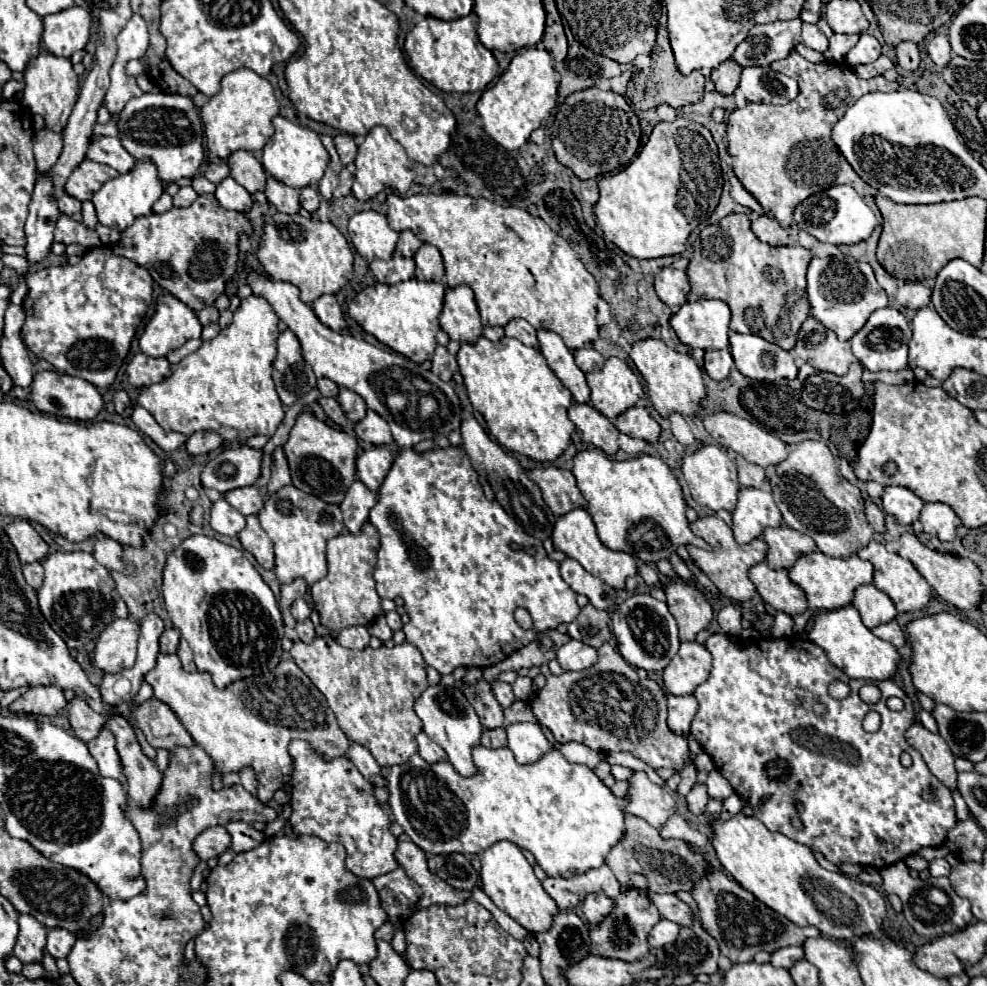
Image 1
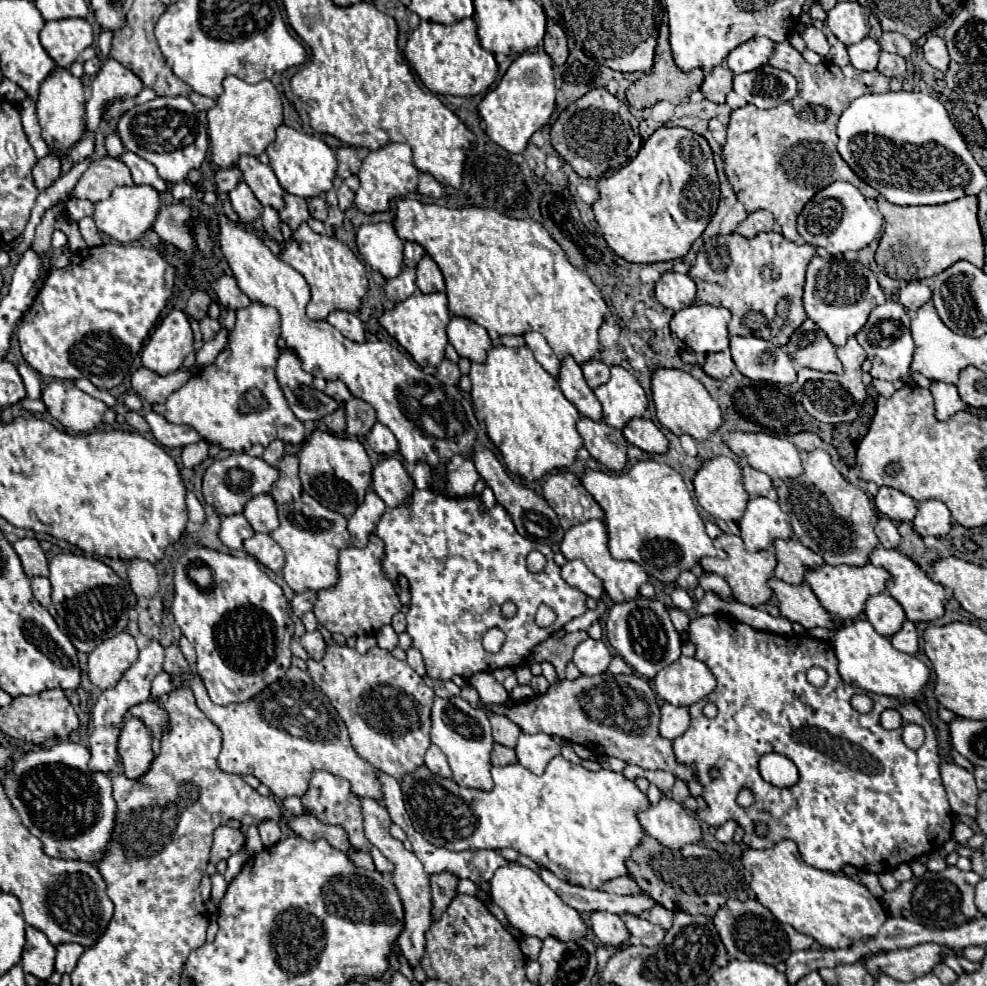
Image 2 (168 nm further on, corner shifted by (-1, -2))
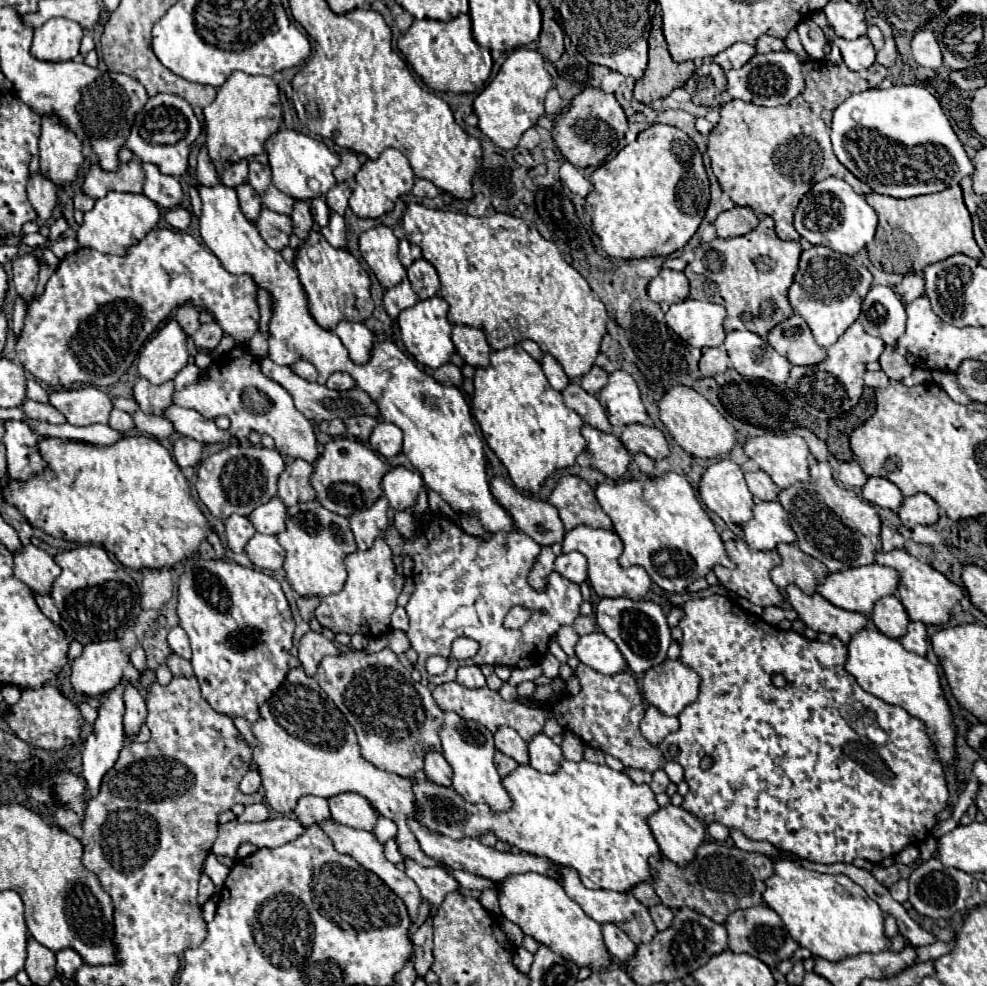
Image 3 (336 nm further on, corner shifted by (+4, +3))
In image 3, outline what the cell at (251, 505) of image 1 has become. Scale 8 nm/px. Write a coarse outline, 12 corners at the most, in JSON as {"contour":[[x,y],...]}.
{"contour":[[275,496],[249,520],[257,532],[285,530],[287,506]]}

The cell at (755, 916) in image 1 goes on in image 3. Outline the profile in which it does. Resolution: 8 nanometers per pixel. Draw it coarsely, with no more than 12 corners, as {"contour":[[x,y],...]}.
{"contour":[[769,906],[729,914],[729,948],[777,968],[799,946]]}

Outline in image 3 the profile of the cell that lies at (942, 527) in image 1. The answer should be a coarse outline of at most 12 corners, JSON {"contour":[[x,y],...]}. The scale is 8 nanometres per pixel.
{"contour":[[927,494],[903,500],[899,518],[907,528],[939,520],[939,506]]}

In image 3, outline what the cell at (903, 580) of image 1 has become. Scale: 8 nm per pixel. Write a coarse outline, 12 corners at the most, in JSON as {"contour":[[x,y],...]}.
{"contour":[[905,550],[875,554],[901,574],[911,620],[943,626],[963,588]]}

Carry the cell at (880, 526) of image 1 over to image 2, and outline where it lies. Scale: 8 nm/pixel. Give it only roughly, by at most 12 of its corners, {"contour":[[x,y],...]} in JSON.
{"contour":[[880,517],[874,531],[886,549],[898,547],[894,523]]}

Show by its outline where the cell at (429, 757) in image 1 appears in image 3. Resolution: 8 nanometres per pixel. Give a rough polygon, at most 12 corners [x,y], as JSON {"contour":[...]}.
{"contour":[[439,752],[425,756],[427,780],[451,786],[451,766]]}

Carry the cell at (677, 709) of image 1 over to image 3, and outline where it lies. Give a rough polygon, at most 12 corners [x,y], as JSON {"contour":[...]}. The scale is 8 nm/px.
{"contour":[[649,706],[639,724],[649,744],[679,728],[675,716],[665,716]]}

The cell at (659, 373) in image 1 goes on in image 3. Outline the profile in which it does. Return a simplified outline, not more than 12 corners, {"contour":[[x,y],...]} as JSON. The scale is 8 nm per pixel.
{"contour":[[675,386],[659,402],[661,422],[691,456],[735,446],[735,428],[709,400]]}

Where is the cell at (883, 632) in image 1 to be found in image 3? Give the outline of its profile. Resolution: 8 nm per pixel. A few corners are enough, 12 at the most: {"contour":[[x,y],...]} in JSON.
{"contour":[[911,622],[903,642],[905,650],[925,656],[929,642],[927,626]]}

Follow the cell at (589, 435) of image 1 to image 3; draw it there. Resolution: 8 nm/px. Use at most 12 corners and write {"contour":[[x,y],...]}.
{"contour":[[587,424],[591,466],[609,480],[619,480],[631,464],[631,454],[613,434]]}

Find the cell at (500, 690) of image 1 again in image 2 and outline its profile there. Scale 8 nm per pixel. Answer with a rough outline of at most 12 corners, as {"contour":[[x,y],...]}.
{"contour":[[474,673],[470,683],[488,705],[508,703],[508,691],[492,673]]}

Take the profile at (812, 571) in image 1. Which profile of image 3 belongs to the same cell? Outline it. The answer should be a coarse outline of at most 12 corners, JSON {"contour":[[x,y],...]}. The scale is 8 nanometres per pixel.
{"contour":[[879,564],[827,574],[817,592],[871,614],[897,592],[899,572]]}

